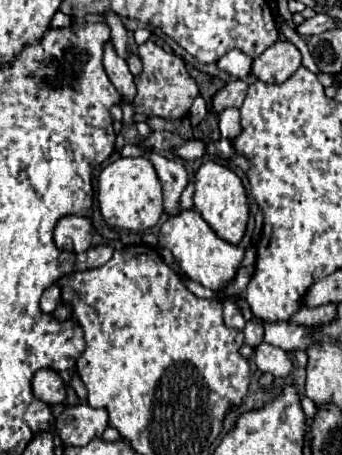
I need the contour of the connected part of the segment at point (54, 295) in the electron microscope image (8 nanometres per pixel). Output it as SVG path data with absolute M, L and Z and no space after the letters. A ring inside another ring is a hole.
M51 285L51 287L43 293L43 297L41 297L41 309L43 309L43 313L53 313L55 307L57 307L57 303L59 303L59 297L61 297L59 287L57 287L57 285Z

